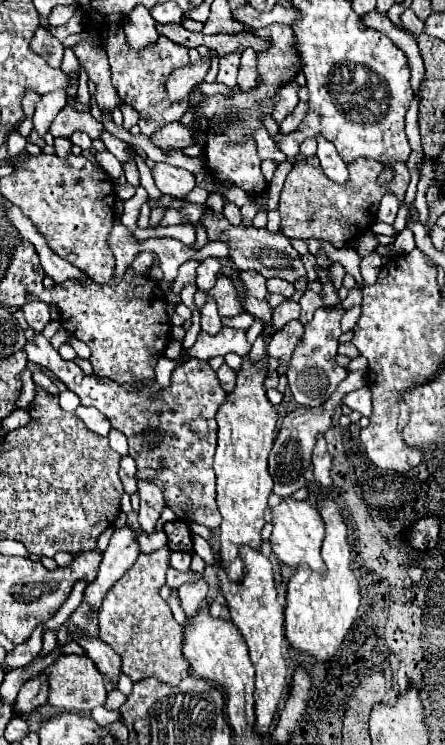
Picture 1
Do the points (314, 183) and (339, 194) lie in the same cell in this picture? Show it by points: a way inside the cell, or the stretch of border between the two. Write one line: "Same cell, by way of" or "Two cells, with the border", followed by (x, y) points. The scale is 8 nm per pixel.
Same cell, by way of (327, 189)

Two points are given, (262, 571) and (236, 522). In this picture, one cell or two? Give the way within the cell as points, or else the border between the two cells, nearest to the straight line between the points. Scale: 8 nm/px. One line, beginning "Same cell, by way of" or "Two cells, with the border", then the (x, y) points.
Two cells, with the border (217, 534), (221, 564), (231, 581), (240, 581), (244, 577), (244, 562), (239, 555), (241, 546), (250, 546), (260, 550)

